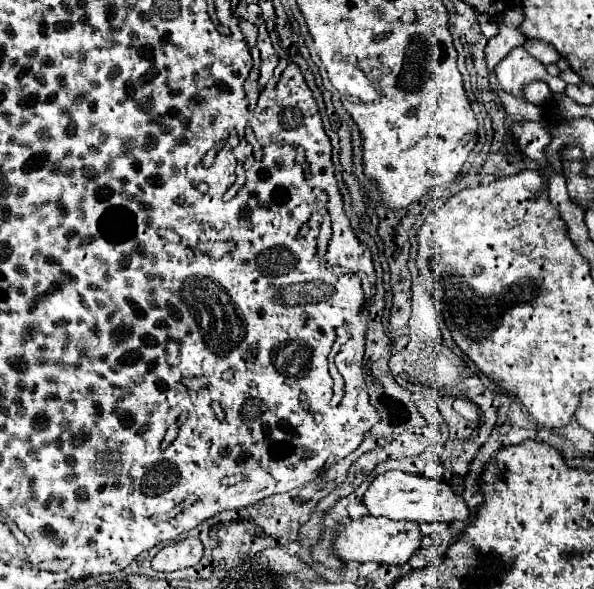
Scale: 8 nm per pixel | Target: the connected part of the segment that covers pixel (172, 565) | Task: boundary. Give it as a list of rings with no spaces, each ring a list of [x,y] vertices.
[[[184,538],[176,544],[162,548],[154,560],[152,568],[158,572],[176,572],[198,564],[202,558],[202,542],[198,538]]]

